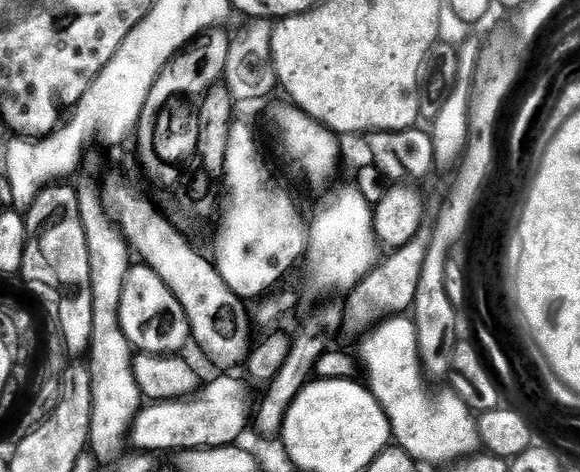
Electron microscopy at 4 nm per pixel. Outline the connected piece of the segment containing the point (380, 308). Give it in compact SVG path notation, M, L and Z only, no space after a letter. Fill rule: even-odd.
M427 212L421 221L419 232L399 250L388 253L373 267L371 273L346 295L345 315L346 331L355 334L368 331L377 322L388 317L394 317L406 313L412 309L415 291L418 288L419 277L422 276L423 263L434 242L436 230L436 215Z

